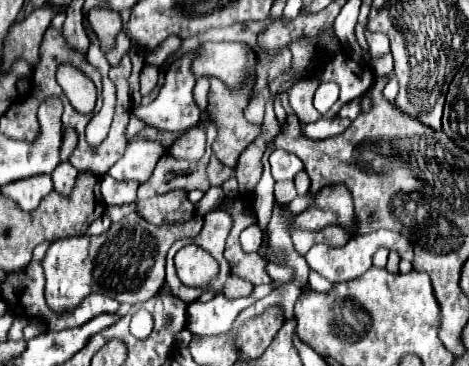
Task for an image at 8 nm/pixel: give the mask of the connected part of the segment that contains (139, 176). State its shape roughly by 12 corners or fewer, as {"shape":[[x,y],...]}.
{"shape":[[132,141],[110,167],[118,181],[144,183],[168,149]]}

